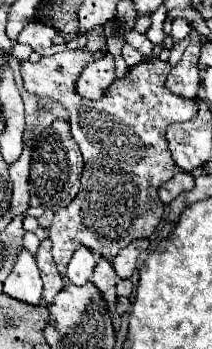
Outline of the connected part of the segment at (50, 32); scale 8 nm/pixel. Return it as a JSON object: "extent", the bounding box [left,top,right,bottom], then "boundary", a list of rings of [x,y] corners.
{"extent":[19,20,57,50],"boundary":[[[33,20],[33,22],[29,22],[29,24],[21,30],[19,42],[33,46],[33,50],[41,50],[41,48],[49,48],[49,46],[53,44],[55,34],[57,34],[55,28],[43,26],[41,22]]]}

